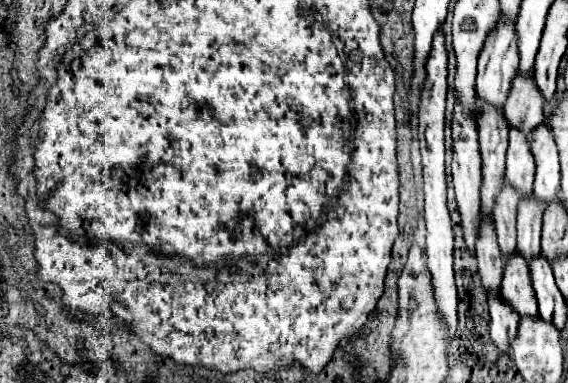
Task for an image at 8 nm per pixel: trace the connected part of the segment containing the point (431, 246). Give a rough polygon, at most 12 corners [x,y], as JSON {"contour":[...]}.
{"contour":[[435,34],[419,104],[427,258],[437,306],[457,328],[445,186],[447,48]]}

